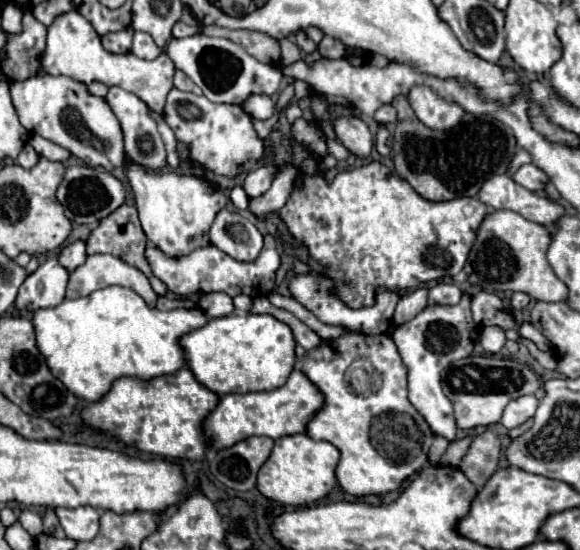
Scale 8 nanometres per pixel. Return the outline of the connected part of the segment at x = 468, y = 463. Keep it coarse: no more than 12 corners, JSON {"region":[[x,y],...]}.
{"region":[[476,435],[460,471],[482,489],[500,461],[500,439]]}

